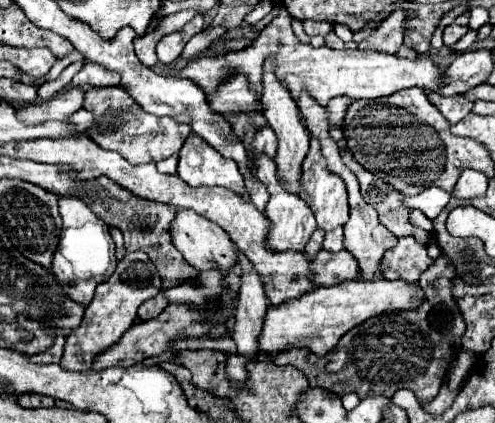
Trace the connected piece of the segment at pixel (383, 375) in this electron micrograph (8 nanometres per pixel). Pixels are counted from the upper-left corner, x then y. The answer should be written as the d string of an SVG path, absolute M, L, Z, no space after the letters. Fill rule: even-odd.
M439 256L419 278L419 286L425 290L423 306L419 306L417 310L411 310L411 312L405 310L405 312L383 314L379 318L373 318L373 320L367 320L367 322L355 326L349 334L345 334L341 338L341 344L337 346L337 348L343 348L347 352L347 366L343 370L337 370L337 372L329 370L327 362L331 362L331 360L313 354L309 348L283 350L281 354L273 356L273 362L277 366L291 364L291 366L299 368L307 376L309 386L317 386L317 388L329 390L329 392L333 392L337 396L345 396L347 392L355 392L359 398L375 396L375 394L385 394L385 396L391 398L397 390L409 388L409 390L415 392L419 402L427 402L427 400L437 396L437 390L443 384L448 364L453 356L457 356L459 342L461 342L461 338L465 334L465 320L461 316L457 300L451 294L453 278L455 278L455 264L451 264L451 260L447 256Z

